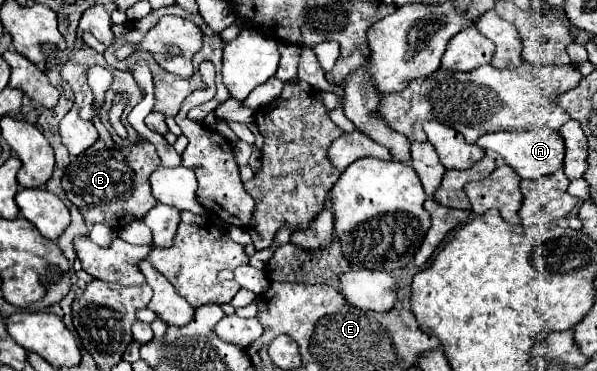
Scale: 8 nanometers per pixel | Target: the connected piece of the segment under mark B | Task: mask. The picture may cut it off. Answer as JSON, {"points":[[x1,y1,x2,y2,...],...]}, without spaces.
{"points":[[96,115,92,123,98,129,98,141,70,161,62,177,62,187,66,197,80,209,88,223,106,223,114,229,122,229,124,225,142,219,156,205,148,177,152,169,160,165,160,157,148,139,140,139,130,147,118,147,100,115]]}

